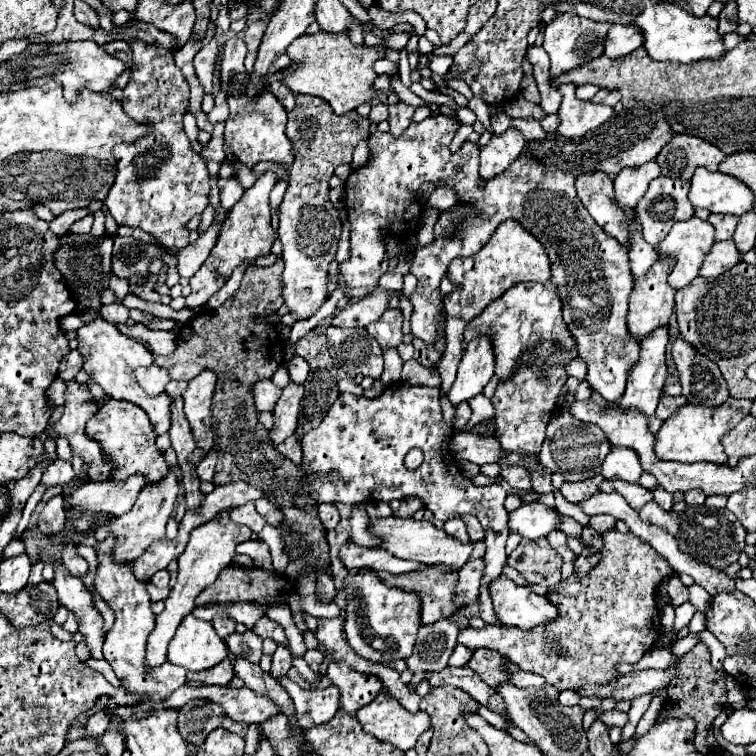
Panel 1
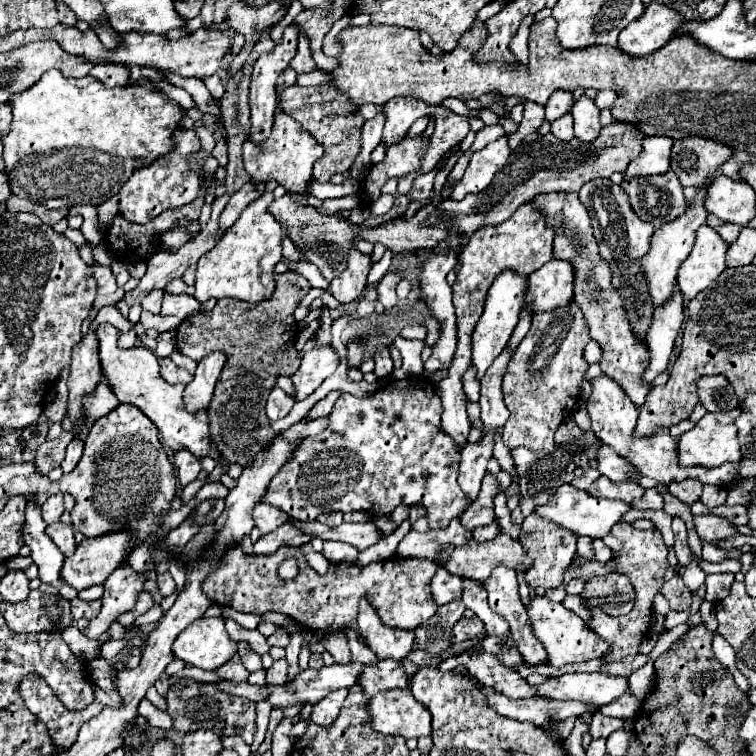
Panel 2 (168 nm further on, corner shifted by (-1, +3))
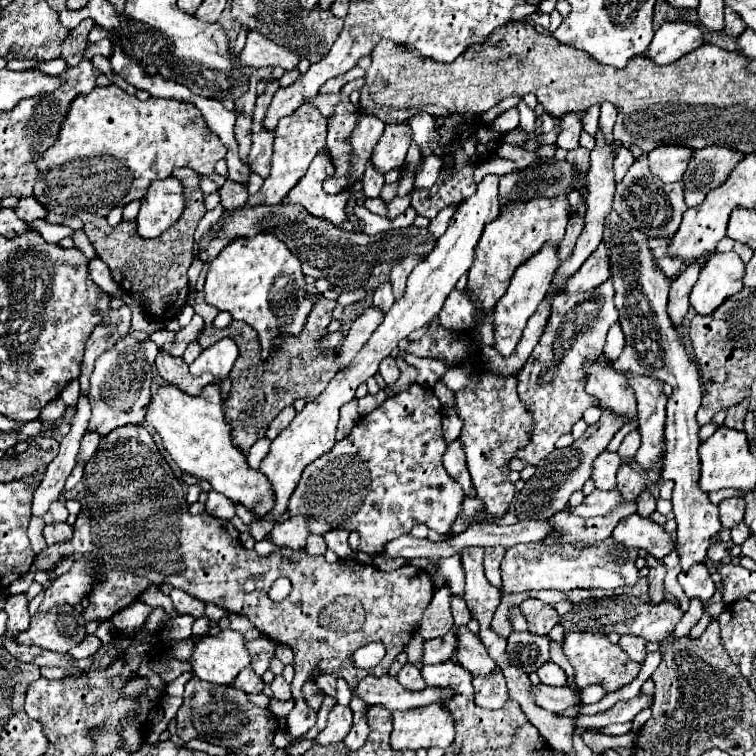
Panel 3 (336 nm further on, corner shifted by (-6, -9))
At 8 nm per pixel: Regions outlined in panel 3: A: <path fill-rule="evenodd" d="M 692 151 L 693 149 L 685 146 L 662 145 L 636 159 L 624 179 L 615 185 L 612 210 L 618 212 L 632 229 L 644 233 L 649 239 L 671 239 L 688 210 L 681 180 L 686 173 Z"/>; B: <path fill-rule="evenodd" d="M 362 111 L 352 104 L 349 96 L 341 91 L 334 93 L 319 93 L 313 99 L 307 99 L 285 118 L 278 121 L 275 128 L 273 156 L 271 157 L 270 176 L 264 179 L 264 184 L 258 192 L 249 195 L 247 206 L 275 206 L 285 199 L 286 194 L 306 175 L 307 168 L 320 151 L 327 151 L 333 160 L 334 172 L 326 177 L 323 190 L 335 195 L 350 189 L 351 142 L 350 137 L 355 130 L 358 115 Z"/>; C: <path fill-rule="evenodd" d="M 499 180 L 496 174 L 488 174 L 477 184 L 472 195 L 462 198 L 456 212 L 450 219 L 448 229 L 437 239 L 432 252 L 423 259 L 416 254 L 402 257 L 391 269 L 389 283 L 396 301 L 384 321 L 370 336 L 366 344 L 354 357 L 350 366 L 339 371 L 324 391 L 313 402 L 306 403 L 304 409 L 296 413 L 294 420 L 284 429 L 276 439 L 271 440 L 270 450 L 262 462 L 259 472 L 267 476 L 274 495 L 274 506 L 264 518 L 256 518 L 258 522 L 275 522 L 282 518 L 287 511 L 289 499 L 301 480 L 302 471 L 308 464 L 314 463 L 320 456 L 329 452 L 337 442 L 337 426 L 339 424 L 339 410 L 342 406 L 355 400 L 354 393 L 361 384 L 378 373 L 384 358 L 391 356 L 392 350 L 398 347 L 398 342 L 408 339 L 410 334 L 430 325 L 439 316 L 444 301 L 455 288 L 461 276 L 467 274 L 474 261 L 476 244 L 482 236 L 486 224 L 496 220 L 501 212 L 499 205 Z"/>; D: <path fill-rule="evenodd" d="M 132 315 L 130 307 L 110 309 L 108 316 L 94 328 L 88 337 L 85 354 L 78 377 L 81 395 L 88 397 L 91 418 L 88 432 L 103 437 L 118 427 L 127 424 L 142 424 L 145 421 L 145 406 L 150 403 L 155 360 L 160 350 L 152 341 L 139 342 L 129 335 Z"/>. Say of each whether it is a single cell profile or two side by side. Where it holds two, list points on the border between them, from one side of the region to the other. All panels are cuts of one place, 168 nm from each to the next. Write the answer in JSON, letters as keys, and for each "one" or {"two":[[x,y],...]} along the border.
{"A":{"two":[[646,154],[648,168],[654,175],[664,182],[680,182]]},"B":{"two":[[304,104],[311,104],[323,115],[326,123],[324,141],[327,151]]},"C":{"two":[[422,258],[409,273],[403,295],[396,300]]},"D":{"two":[[129,335],[125,335],[95,360],[88,379],[89,390],[87,396]]}}

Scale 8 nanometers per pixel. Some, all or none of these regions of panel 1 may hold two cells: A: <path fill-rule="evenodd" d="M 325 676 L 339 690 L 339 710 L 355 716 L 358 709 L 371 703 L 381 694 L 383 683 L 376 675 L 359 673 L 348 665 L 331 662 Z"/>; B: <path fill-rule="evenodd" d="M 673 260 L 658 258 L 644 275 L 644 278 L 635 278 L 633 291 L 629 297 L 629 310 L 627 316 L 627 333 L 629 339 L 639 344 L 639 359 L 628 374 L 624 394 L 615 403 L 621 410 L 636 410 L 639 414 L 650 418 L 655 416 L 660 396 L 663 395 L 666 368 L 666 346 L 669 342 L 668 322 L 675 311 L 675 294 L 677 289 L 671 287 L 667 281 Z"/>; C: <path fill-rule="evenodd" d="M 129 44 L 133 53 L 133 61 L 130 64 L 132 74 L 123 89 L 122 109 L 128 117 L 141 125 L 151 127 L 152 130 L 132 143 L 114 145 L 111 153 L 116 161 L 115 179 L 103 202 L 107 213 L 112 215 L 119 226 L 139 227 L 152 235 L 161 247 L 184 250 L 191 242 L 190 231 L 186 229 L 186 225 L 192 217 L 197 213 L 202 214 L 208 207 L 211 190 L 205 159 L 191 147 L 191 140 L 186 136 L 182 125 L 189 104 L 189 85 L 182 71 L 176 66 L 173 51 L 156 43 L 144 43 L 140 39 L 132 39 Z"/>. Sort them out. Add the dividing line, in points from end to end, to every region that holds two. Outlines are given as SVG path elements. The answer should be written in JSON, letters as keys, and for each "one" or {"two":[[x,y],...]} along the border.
{"A":"one","B":{"two":[[666,327],[660,326],[656,328],[639,344]]},"C":"one"}

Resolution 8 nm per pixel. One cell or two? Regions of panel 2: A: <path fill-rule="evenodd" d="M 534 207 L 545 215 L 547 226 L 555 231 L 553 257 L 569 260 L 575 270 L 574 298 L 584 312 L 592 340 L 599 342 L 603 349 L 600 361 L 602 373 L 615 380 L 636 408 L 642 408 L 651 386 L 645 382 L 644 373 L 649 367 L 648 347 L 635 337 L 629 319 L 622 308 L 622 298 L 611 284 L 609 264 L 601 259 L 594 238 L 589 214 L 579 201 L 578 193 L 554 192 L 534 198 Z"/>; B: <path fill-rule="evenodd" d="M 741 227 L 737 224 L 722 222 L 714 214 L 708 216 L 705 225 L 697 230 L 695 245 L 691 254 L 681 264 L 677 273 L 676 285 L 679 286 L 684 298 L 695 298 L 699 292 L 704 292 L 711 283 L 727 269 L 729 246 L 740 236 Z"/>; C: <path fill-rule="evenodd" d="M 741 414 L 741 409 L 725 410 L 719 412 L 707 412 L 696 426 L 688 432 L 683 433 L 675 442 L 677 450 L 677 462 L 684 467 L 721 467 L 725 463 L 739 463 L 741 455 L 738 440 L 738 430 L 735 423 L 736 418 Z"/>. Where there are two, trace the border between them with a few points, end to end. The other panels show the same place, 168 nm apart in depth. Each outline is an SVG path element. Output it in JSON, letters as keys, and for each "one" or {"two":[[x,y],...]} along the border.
{"A":"one","B":{"two":[[706,222],[717,233],[729,244]]},"C":"one"}

